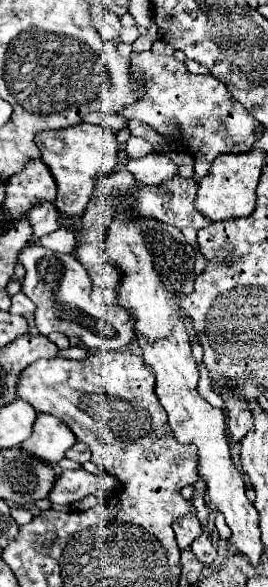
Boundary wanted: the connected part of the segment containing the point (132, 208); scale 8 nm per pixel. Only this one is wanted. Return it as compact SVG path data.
M118 164L116 170L102 174L98 178L94 194L82 216L82 230L80 230L82 240L76 246L76 258L88 270L88 274L94 282L92 298L108 298L108 304L114 304L118 298L116 288L122 280L122 270L114 262L108 262L108 258L104 258L104 242L108 236L110 220L112 218L128 220L134 216L142 216L142 218L154 218L158 222L164 222L164 224L170 224L176 228L192 226L192 228L200 230L204 226L210 226L212 220L204 218L204 214L200 214L194 208L196 190L198 190L198 182L190 180L190 178L182 178L180 174L176 174L176 178L170 178L168 182L164 182L164 186L144 186L142 182L136 182L136 178L132 178L132 174L128 174L124 164Z

